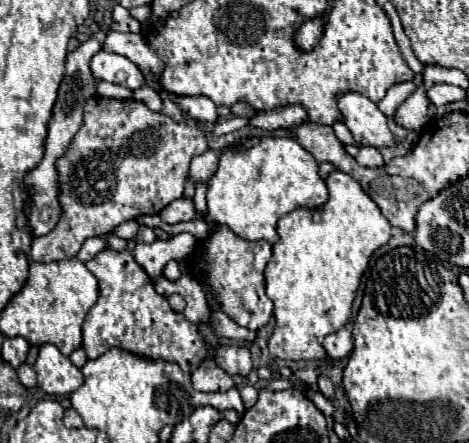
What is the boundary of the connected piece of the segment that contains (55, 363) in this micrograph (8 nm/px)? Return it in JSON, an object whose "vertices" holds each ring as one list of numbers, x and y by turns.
{"vertices":[[41,345,35,361,39,387,49,395,67,395,83,385,83,373,55,345]]}

